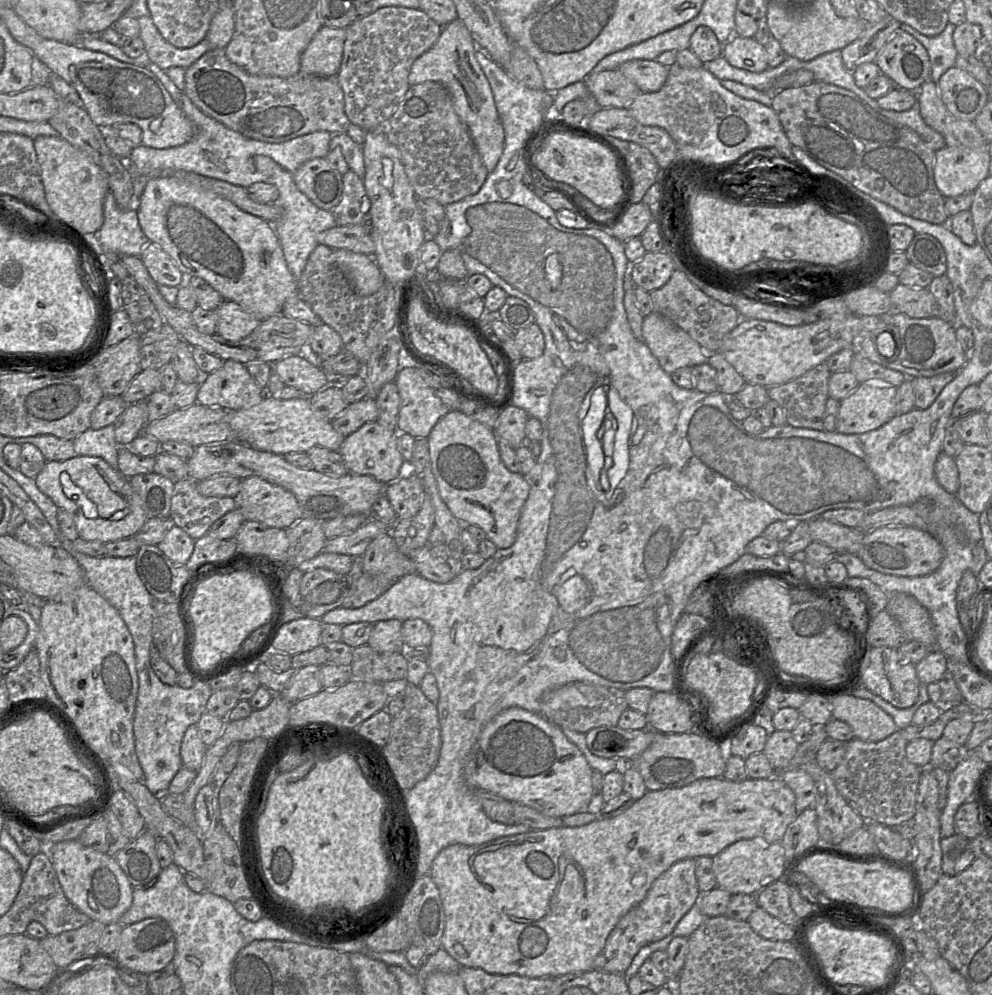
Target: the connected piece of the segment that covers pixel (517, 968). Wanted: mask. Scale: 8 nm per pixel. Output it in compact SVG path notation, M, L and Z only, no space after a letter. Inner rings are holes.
M777 776L766 779L747 777L739 782L724 777L711 777L700 778L679 788L648 790L622 814L614 818L599 819L584 826L531 830L523 834L500 837L476 846L463 844L447 846L435 857L429 873L439 889L446 917L442 948L460 965L480 968L490 974L542 978L593 970L595 958L603 950L609 934L619 920L645 898L653 882L671 865L686 858L714 857L727 846L742 839L758 839L763 843L780 842L788 825L797 816L794 792Z

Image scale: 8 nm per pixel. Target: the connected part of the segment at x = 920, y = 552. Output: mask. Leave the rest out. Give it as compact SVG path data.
M885 526L864 534L857 555L867 567L878 572L915 577L934 572L944 558L944 549L939 541L926 531L908 526Z

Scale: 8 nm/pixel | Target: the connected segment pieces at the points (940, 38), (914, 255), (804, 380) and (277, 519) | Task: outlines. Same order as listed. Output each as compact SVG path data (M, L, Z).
M948 22L944 30L935 36L925 36L904 23L899 28L912 35L926 49L930 62L930 79L935 85L942 74L955 64L957 51L952 39L954 28L955 25Z
M916 233L906 249L909 263L935 276L946 274L947 261L941 243L932 235Z
M821 363L786 384L768 388L768 396L782 407L788 425L824 431L830 375L826 363Z
M257 476L241 480L237 499L245 521L287 529L303 518L301 507L290 491Z

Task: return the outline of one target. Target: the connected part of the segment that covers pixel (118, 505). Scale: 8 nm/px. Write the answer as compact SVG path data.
M75 456L65 461L47 461L35 482L59 509L70 514L79 537L84 540L107 543L133 537L148 519L130 479L99 457Z

